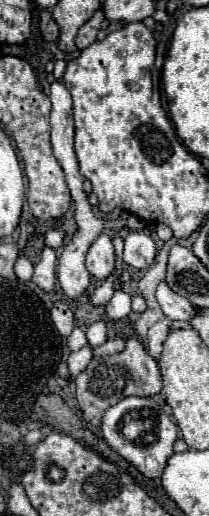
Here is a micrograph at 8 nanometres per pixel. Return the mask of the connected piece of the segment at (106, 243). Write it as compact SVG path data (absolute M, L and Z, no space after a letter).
M99 234L87 252L87 270L91 276L105 280L115 268L115 252L109 234Z

